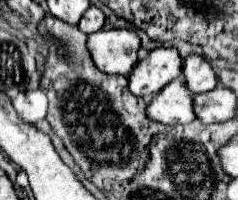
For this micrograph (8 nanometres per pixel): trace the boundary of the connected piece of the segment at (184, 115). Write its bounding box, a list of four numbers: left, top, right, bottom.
[147,78,195,126]

